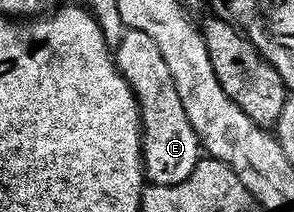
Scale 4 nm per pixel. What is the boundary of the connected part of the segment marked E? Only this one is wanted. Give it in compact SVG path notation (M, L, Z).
M125 30L122 41L114 49L116 68L126 77L132 87L136 99L140 103L140 116L144 122L144 174L145 180L155 187L169 187L181 184L190 179L194 169L198 169L202 158L202 144L198 133L194 133L194 125L190 125L190 117L186 117L186 109L182 106L182 97L178 97L178 88L174 86L174 77L170 77L170 69L162 58L156 42L141 31Z

